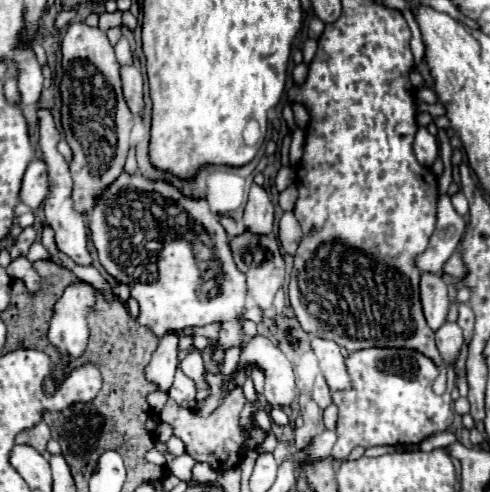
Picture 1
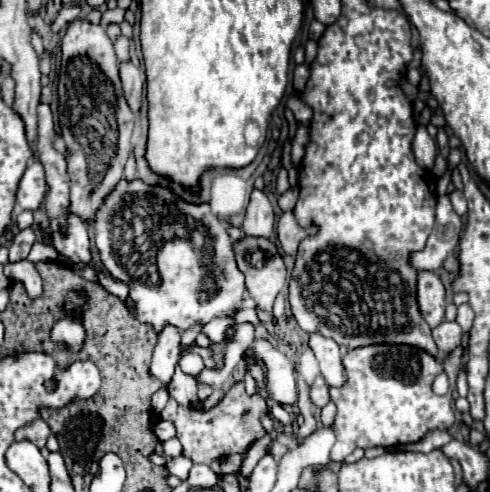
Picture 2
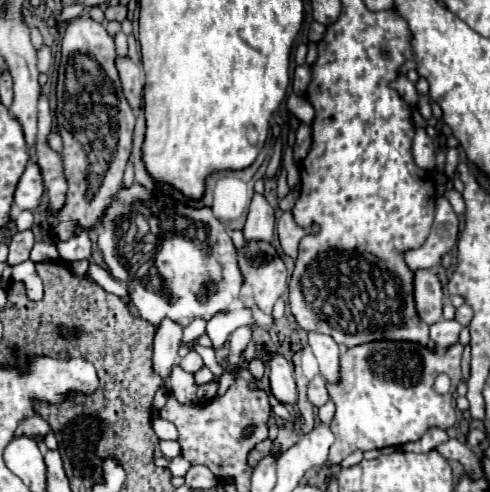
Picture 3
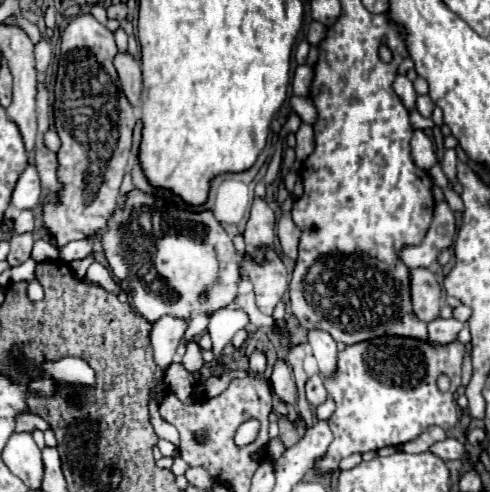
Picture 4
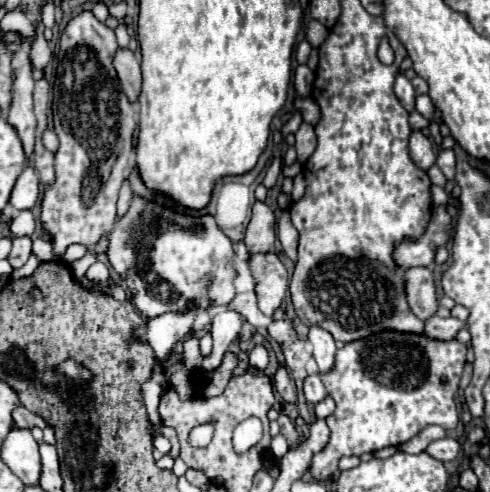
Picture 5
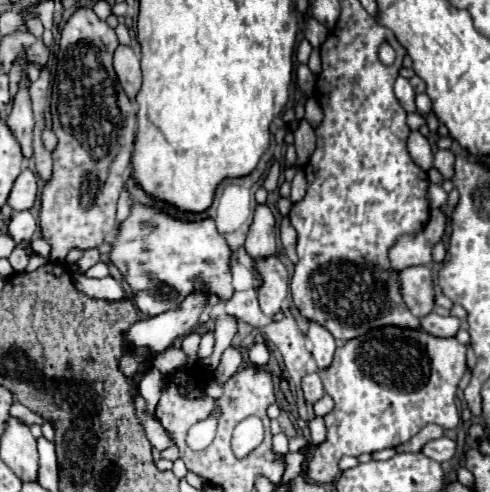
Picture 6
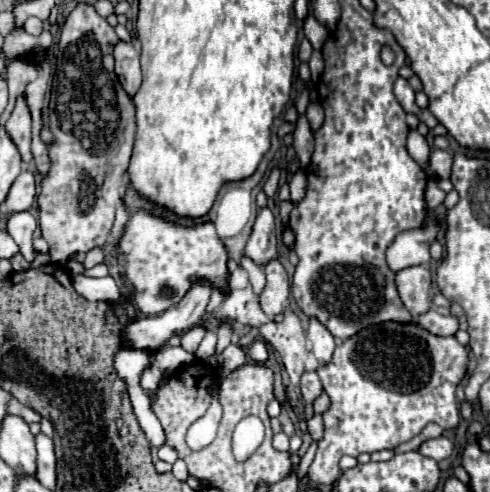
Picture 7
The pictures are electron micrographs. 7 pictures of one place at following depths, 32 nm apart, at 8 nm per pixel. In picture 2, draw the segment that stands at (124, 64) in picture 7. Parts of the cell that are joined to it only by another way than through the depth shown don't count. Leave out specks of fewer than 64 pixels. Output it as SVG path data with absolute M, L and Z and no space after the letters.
M132 62L120 64L120 78L124 88L124 98L132 112L138 112L142 108L142 90L144 90L144 70L134 66Z

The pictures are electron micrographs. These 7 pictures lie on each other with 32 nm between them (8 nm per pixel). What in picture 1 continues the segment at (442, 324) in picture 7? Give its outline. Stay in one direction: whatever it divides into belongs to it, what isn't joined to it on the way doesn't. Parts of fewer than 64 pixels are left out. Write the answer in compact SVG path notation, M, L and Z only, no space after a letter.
M446 322L440 330L436 330L436 346L444 358L446 364L456 364L456 358L462 348L462 330L458 324Z

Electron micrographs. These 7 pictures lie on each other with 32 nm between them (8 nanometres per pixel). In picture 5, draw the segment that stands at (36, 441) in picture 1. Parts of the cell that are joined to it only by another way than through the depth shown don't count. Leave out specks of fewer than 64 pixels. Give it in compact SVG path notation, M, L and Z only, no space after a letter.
M22 406L14 410L14 422L18 428L34 428L34 426L46 428L46 422L38 414L32 414L30 410L26 410Z

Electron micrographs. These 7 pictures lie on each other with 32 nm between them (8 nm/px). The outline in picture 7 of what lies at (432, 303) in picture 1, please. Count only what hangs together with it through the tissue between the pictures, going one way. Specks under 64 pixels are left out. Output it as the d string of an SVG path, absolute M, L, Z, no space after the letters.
M410 266L410 268L400 270L396 274L396 286L398 286L404 306L414 318L430 310L432 276L430 276L430 270L426 270L426 266Z

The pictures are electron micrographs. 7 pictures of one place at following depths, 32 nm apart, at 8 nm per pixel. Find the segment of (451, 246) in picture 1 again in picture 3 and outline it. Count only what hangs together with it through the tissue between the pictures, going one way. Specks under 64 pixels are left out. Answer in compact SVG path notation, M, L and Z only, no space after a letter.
M438 198L432 232L426 238L422 248L408 250L404 254L406 264L412 270L420 270L420 268L428 270L428 268L440 266L444 254L448 254L456 246L458 232L460 232L460 220L458 220L456 212L452 210L452 206L446 198Z

